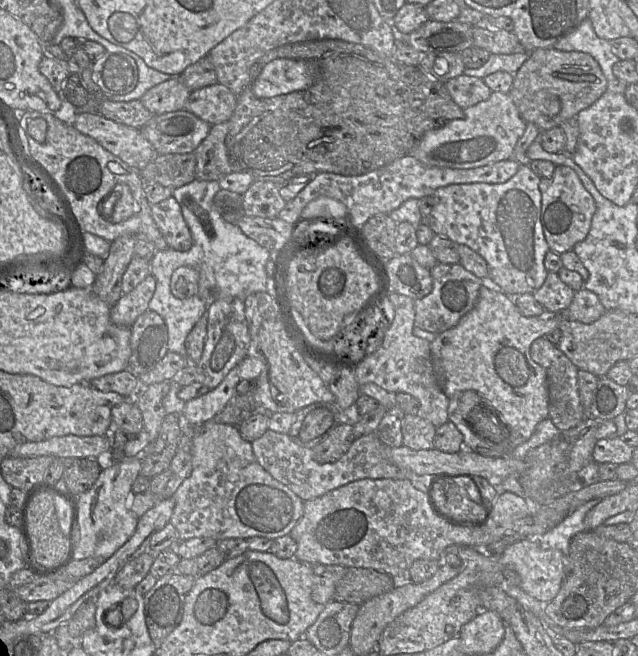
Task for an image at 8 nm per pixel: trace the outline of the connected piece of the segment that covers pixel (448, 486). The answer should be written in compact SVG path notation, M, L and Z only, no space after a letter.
M435 477L431 487L431 505L438 515L473 525L486 521L484 507L472 501L452 477Z

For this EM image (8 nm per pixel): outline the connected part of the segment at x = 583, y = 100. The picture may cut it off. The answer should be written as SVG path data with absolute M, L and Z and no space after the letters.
M541 48L529 53L528 59L515 73L508 93L521 117L545 131L576 119L580 111L589 108L607 92L607 85L599 63L589 54Z

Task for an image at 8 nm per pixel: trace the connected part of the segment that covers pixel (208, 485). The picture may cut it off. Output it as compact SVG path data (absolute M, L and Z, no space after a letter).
M208 421L192 427L197 427L192 442L192 471L174 493L175 506L170 518L178 533L178 541L198 537L217 541L251 537L274 540L288 535L303 514L304 501L259 465L251 443L241 437L237 426Z

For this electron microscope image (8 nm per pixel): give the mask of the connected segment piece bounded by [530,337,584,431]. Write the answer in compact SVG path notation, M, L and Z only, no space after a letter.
M546 337L534 340L530 347L530 355L534 362L542 366L547 375L549 392L549 419L560 431L567 431L584 419L584 410L578 388L578 370L570 359Z

